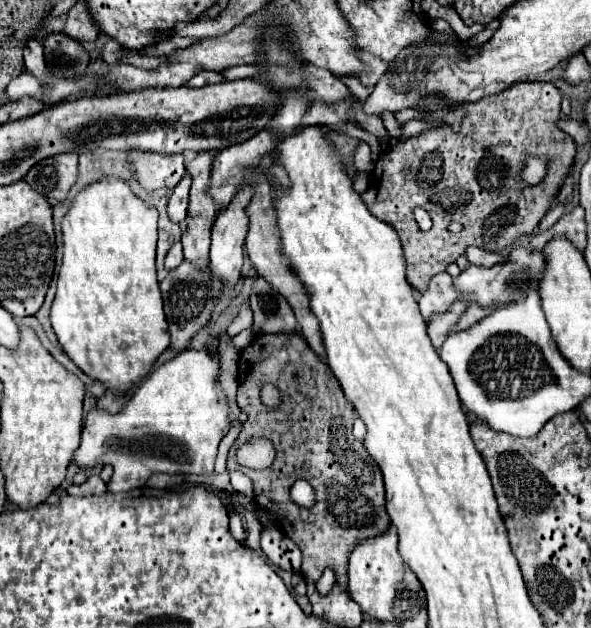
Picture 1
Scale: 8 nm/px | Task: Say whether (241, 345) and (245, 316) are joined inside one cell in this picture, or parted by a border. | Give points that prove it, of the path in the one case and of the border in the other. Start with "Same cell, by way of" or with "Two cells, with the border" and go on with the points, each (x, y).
Two cells, with the border (226, 337), (235, 337), (235, 335), (239, 335), (241, 331), (253, 329)

